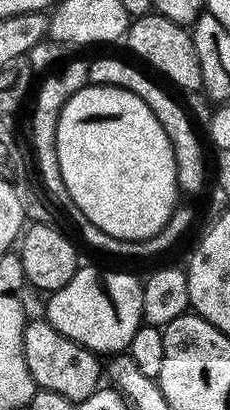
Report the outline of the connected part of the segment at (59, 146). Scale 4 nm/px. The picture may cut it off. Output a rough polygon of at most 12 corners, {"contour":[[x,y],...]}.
{"contour":[[123,88],[60,110],[68,194],[117,240],[159,235],[179,203],[156,114]]}

